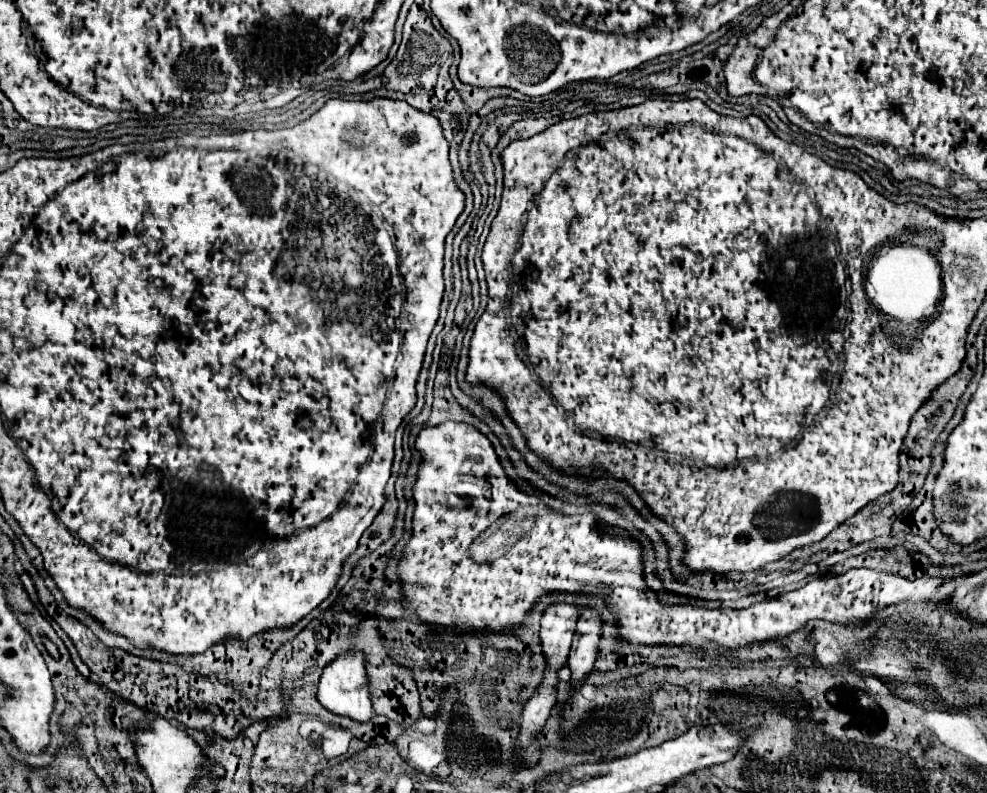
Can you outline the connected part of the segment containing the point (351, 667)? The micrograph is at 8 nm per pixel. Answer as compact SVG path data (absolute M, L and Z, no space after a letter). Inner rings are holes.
M352 652L352 654L342 654L342 658L336 658L330 666L326 666L318 690L316 690L316 700L330 712L348 716L356 722L368 722L372 718L372 706L370 706L370 692L366 686L366 670L364 670L364 660L362 652Z

